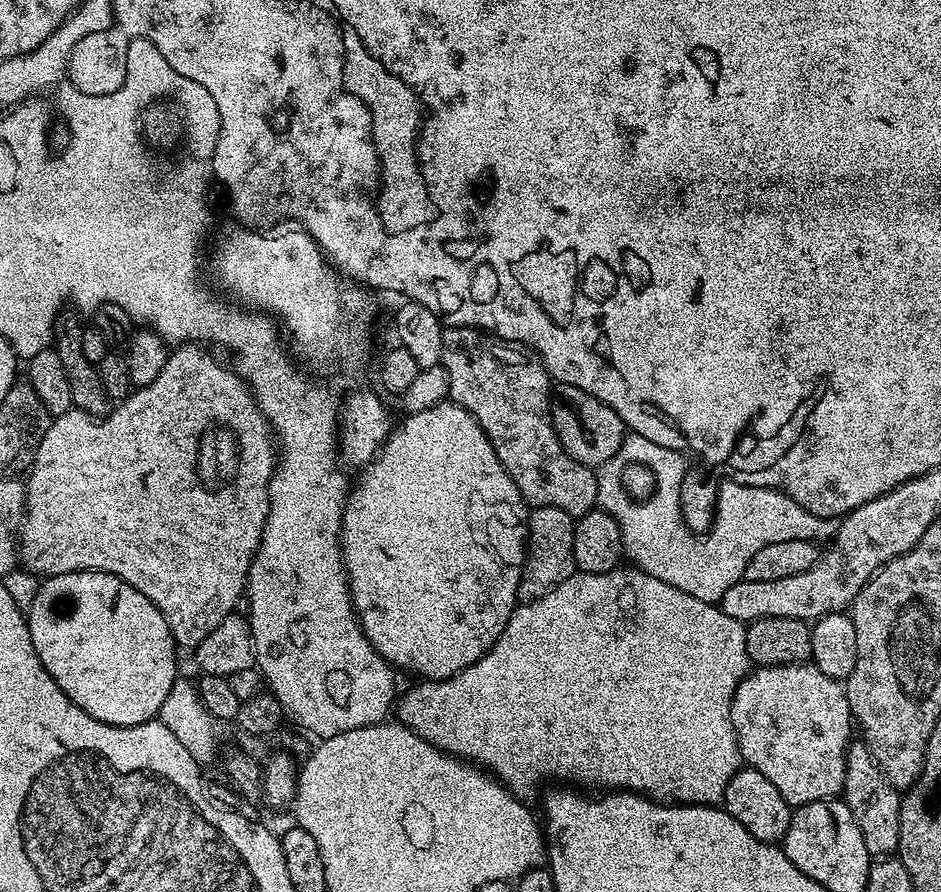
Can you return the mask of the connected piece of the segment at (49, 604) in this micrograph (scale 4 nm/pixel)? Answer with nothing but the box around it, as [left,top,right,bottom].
[26,572,178,726]

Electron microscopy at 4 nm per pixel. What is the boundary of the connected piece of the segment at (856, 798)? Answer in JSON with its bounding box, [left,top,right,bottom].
[842,742,902,857]

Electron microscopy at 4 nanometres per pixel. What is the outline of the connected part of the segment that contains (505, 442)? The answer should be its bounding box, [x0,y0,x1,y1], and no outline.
[440,327,597,518]

